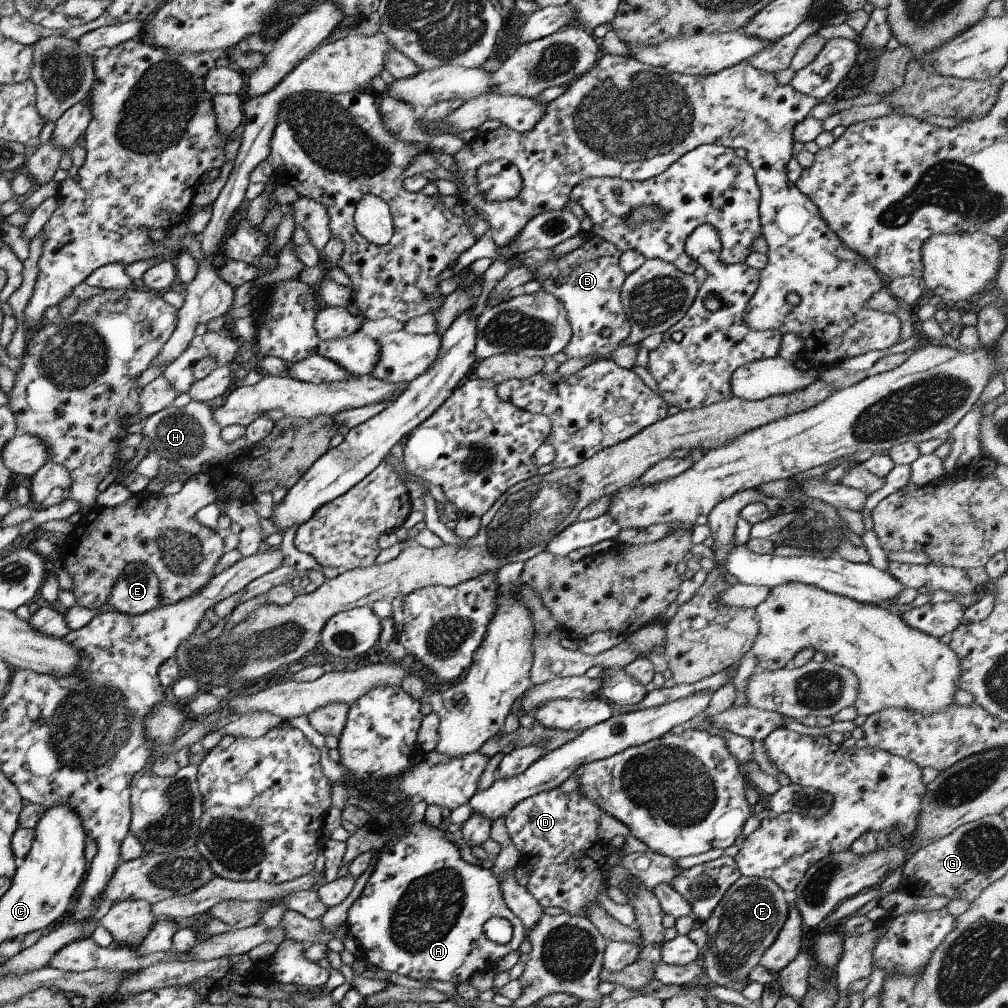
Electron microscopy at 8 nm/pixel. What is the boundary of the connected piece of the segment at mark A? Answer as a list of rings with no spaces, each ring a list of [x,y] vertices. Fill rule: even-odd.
[[[423,821],[404,827],[405,834],[401,836],[389,834],[389,840],[393,842],[379,852],[361,894],[349,906],[344,921],[348,932],[366,961],[378,969],[421,982],[469,982],[475,972],[490,966],[494,968],[499,959],[517,950],[523,940],[523,926],[505,904],[499,882],[489,869],[464,862],[455,846],[445,840],[444,832],[437,827],[428,826]],[[498,915],[506,917],[513,926],[511,940],[506,944],[495,944],[483,936],[481,926],[491,916]]]

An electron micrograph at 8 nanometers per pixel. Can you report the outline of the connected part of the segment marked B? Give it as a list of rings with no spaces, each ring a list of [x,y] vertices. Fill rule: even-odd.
[[[588,235],[586,241],[561,258],[553,259],[548,249],[531,249],[516,255],[523,258],[521,265],[535,270],[535,280],[544,292],[562,303],[570,324],[571,337],[563,353],[568,358],[594,355],[592,362],[609,360],[609,355],[629,336],[630,327],[620,304],[620,289],[627,274],[619,268],[621,250],[607,242]],[[601,330],[609,330],[609,336],[601,336]]]

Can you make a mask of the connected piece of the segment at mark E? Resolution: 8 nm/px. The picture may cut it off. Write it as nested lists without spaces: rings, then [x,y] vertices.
[[[129,562],[121,570],[121,576],[117,576],[117,584],[113,584],[113,590],[109,592],[107,601],[103,606],[115,612],[137,616],[158,608],[161,605],[159,598],[159,586],[153,570],[147,564],[141,562]]]

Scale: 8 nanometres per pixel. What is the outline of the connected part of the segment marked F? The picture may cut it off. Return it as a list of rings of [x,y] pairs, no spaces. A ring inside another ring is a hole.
[[[740,875],[727,888],[707,921],[702,923],[707,936],[706,948],[711,950],[717,968],[737,982],[749,982],[749,972],[781,930],[789,912],[789,903],[789,896],[771,880]]]

